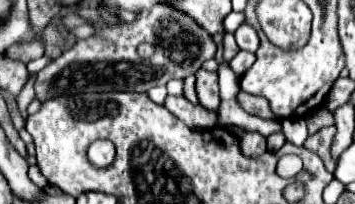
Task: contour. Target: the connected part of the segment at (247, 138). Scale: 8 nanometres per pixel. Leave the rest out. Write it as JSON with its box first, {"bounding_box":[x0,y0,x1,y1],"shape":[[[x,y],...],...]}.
{"bounding_box":[241,131,267,157],"shape":[[[245,131],[241,137],[241,151],[249,157],[257,157],[267,151],[267,139],[257,131]]]}

